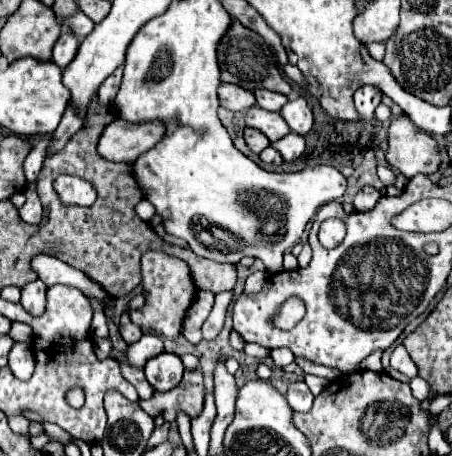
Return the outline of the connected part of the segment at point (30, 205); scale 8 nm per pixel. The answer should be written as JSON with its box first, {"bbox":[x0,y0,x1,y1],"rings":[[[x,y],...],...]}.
{"bbox":[20,185,42,223],"rings":[[[28,185],[28,189],[24,191],[24,195],[26,195],[26,203],[20,207],[20,217],[26,223],[38,223],[42,219],[42,203],[40,203],[34,187]]]}

